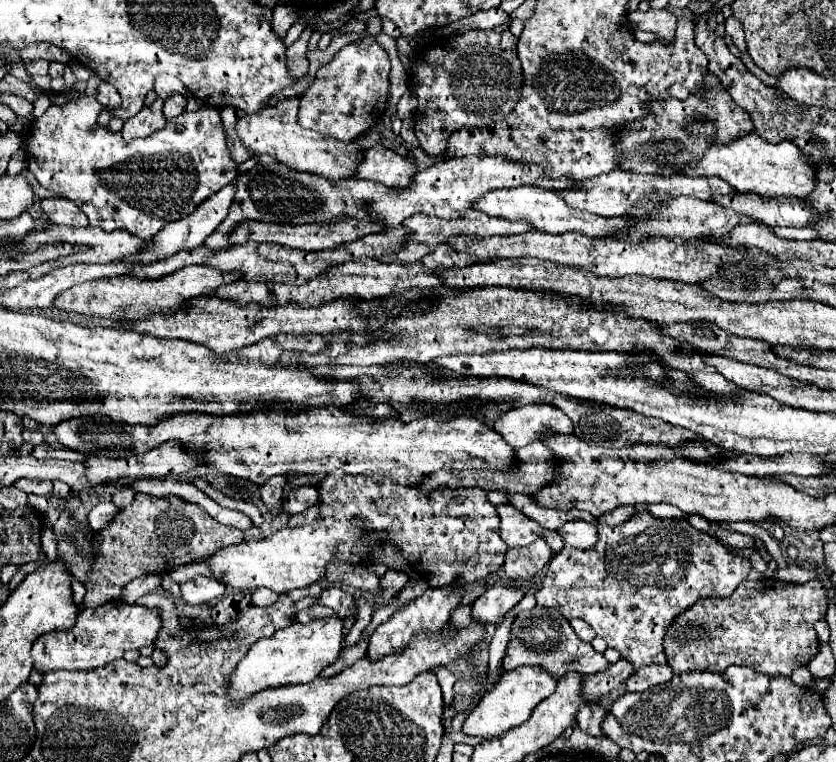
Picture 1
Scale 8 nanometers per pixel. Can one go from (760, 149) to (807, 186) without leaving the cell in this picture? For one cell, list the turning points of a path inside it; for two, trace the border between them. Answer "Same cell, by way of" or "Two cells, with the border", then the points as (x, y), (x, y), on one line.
Same cell, by way of (758, 158), (771, 173), (792, 189)

